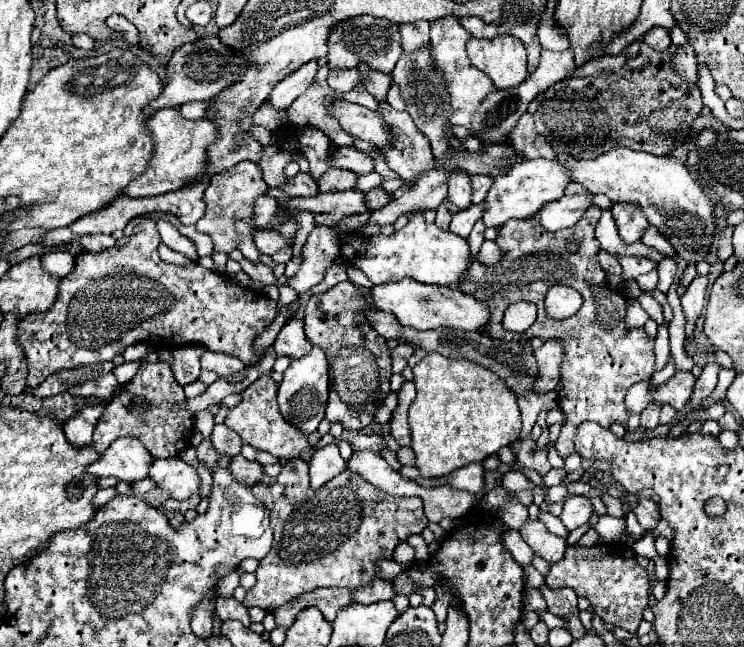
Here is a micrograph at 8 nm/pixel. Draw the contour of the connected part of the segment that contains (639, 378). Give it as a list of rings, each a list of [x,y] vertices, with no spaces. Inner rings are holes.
[[[591,206],[591,208],[585,210],[585,216],[575,226],[571,226],[567,230],[561,230],[561,232],[553,232],[553,234],[545,232],[543,228],[537,228],[537,224],[533,224],[533,218],[529,218],[529,220],[509,220],[505,226],[499,228],[499,234],[497,234],[497,244],[499,244],[499,248],[503,252],[501,262],[497,266],[485,266],[481,262],[475,262],[475,266],[471,266],[469,272],[465,272],[465,276],[461,278],[461,284],[457,284],[457,288],[461,288],[463,292],[469,292],[469,294],[477,296],[477,300],[489,304],[491,322],[489,322],[489,328],[485,328],[487,336],[503,338],[503,340],[515,340],[515,332],[509,332],[509,330],[503,328],[503,314],[505,314],[509,302],[513,304],[513,302],[525,300],[525,302],[531,302],[531,304],[537,306],[537,320],[533,322],[531,328],[517,334],[519,340],[527,340],[527,338],[533,338],[533,336],[539,336],[541,340],[547,340],[551,336],[557,336],[557,338],[561,338],[565,342],[565,360],[561,364],[561,390],[559,390],[559,408],[561,408],[561,412],[565,416],[565,424],[563,424],[561,434],[559,434],[559,438],[555,442],[555,448],[557,448],[561,458],[567,458],[567,456],[571,456],[575,452],[573,436],[577,434],[579,424],[585,422],[585,420],[597,422],[603,428],[609,428],[613,422],[619,422],[619,424],[627,426],[629,410],[625,408],[625,392],[637,382],[647,382],[651,378],[651,374],[655,372],[655,350],[653,350],[655,339],[647,336],[643,328],[625,330],[624,295],[618,290],[611,290],[605,284],[603,268],[597,262],[599,242],[595,240],[593,230],[595,230],[595,224],[597,224],[599,216],[601,216],[601,208]],[[573,238],[579,240],[579,248],[577,248],[575,254],[569,254],[565,250],[565,242],[573,240]],[[555,284],[571,286],[583,296],[583,306],[571,318],[555,320],[555,318],[549,318],[545,314],[545,304],[543,304],[545,294]]]

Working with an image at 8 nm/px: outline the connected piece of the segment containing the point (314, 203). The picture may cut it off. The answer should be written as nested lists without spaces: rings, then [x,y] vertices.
[[[359,190],[333,192],[333,194],[319,192],[317,196],[311,198],[291,198],[287,204],[281,206],[313,212],[317,216],[319,226],[335,226],[345,216],[365,214],[369,210],[365,194]]]

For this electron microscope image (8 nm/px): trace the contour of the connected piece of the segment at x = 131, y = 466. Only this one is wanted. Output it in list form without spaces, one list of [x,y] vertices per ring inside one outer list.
[[[129,436],[115,440],[97,462],[93,462],[87,472],[103,478],[103,476],[115,476],[119,480],[137,482],[149,476],[149,468],[153,464],[153,456],[139,438]]]

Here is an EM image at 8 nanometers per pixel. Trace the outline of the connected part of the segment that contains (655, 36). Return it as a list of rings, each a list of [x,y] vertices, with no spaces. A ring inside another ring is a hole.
[[[651,28],[643,40],[651,46],[651,48],[657,48],[659,52],[663,52],[667,46],[671,46],[671,36],[669,36],[669,30],[665,28]]]

